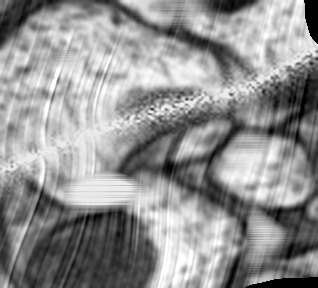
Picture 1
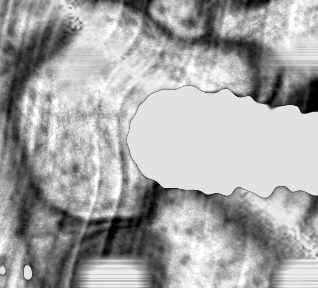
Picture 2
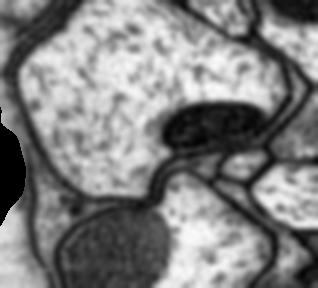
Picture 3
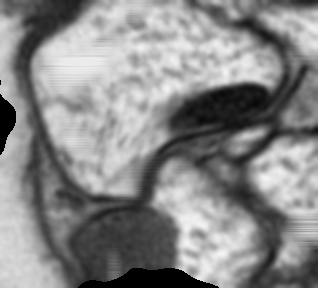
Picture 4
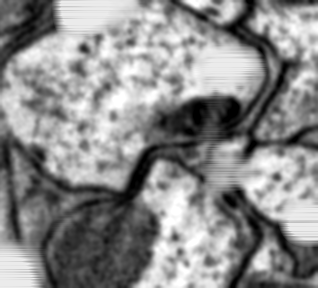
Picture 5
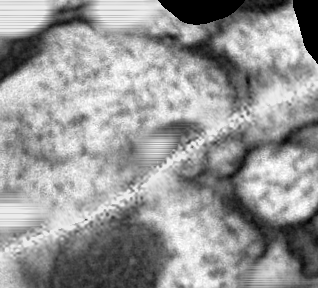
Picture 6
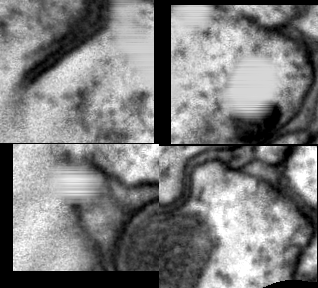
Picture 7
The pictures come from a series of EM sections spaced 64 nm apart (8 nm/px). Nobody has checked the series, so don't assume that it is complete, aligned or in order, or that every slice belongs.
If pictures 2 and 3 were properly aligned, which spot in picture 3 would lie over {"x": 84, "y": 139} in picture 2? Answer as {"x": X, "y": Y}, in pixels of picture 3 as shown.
{"x": 98, "y": 119}

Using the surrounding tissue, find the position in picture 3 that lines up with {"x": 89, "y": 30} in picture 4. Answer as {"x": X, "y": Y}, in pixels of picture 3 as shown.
{"x": 85, "y": 38}

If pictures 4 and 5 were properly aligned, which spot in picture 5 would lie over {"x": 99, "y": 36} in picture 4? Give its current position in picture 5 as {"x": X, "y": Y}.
{"x": 75, "y": 44}

